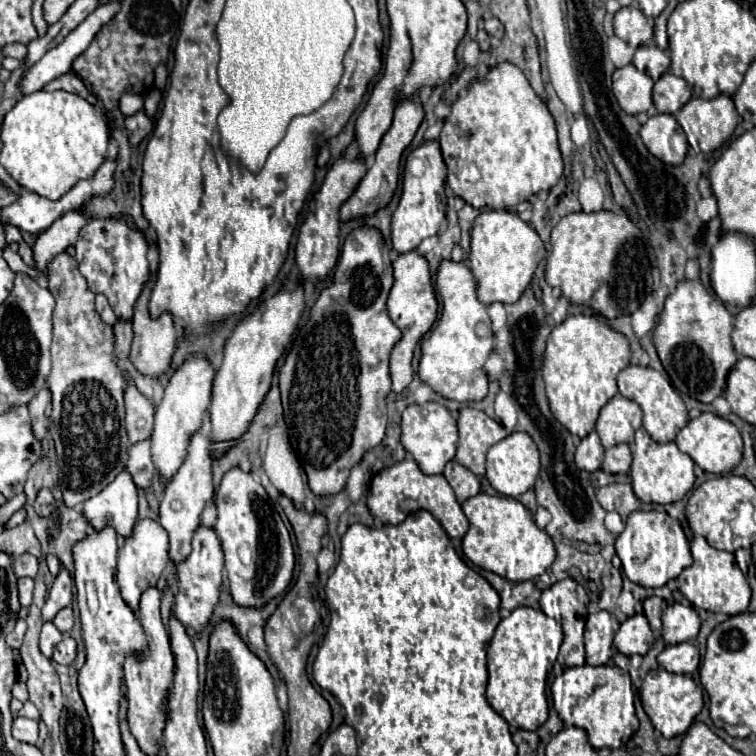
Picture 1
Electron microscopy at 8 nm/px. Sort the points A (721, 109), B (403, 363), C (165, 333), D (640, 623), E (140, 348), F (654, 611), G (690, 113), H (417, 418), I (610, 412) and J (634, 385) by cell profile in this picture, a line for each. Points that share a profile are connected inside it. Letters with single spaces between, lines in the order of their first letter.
A G
B
C E
D
F
H
I
J

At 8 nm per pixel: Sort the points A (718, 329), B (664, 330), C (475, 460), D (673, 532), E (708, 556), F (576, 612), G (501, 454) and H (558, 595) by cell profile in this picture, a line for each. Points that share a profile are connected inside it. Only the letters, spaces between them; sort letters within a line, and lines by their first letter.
A B
C
D
E
F H
G

